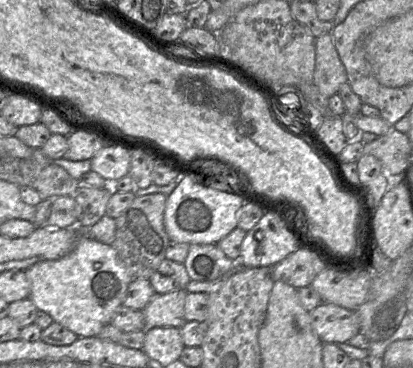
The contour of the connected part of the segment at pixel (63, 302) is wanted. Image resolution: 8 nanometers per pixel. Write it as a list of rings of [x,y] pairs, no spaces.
[[[81,233],[73,250],[57,260],[40,261],[25,270],[30,281],[30,299],[37,309],[48,313],[54,322],[61,324],[78,337],[96,337],[104,326],[111,323],[117,308],[123,305],[127,289],[133,278],[111,246]]]

